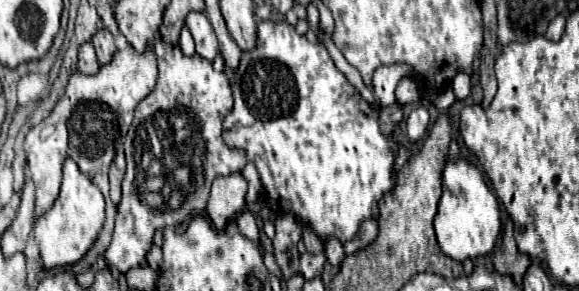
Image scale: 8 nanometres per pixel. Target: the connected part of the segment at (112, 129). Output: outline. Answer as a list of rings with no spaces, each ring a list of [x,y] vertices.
[[[148,43],[146,51],[136,59],[134,53],[116,53],[96,75],[82,75],[78,71],[70,75],[64,99],[60,97],[52,113],[42,123],[34,125],[24,141],[28,169],[36,185],[36,217],[44,215],[54,205],[66,157],[72,157],[86,175],[92,175],[114,161],[116,145],[124,143],[134,109],[154,89],[156,75],[154,43]]]

